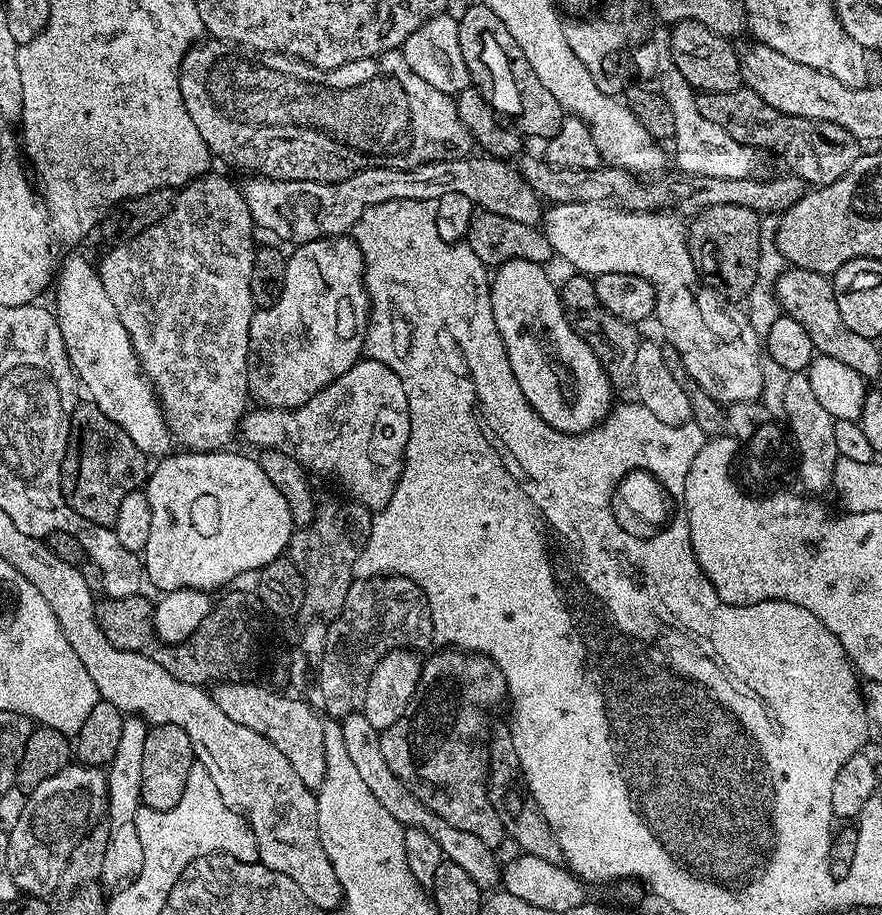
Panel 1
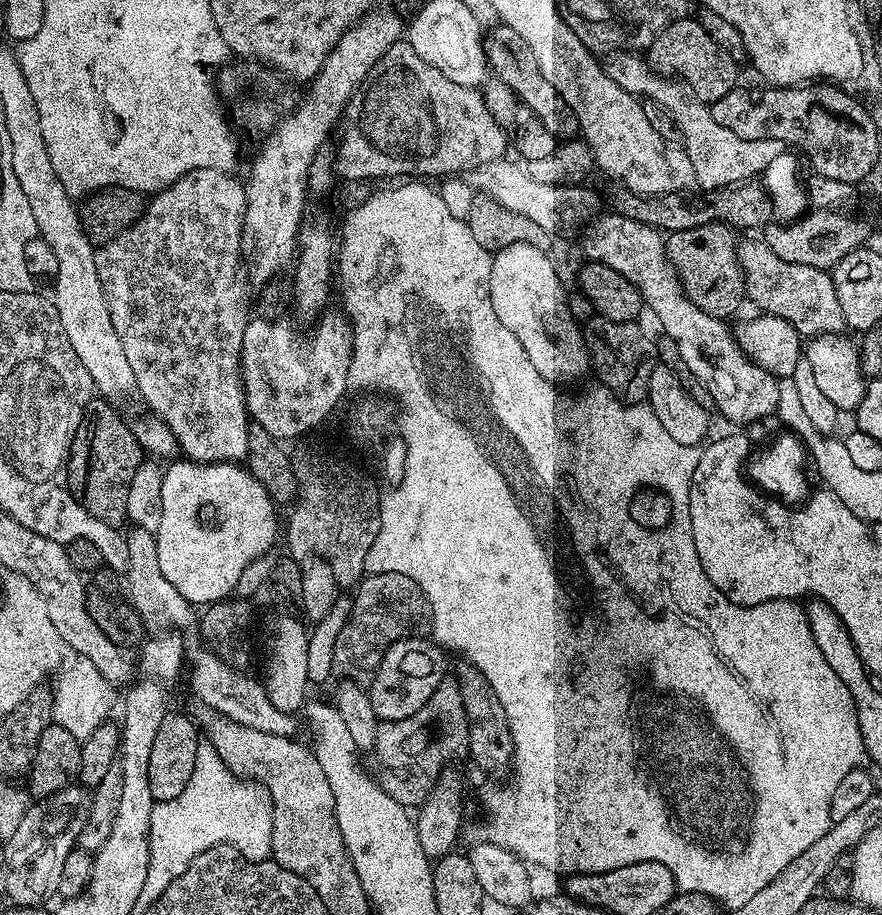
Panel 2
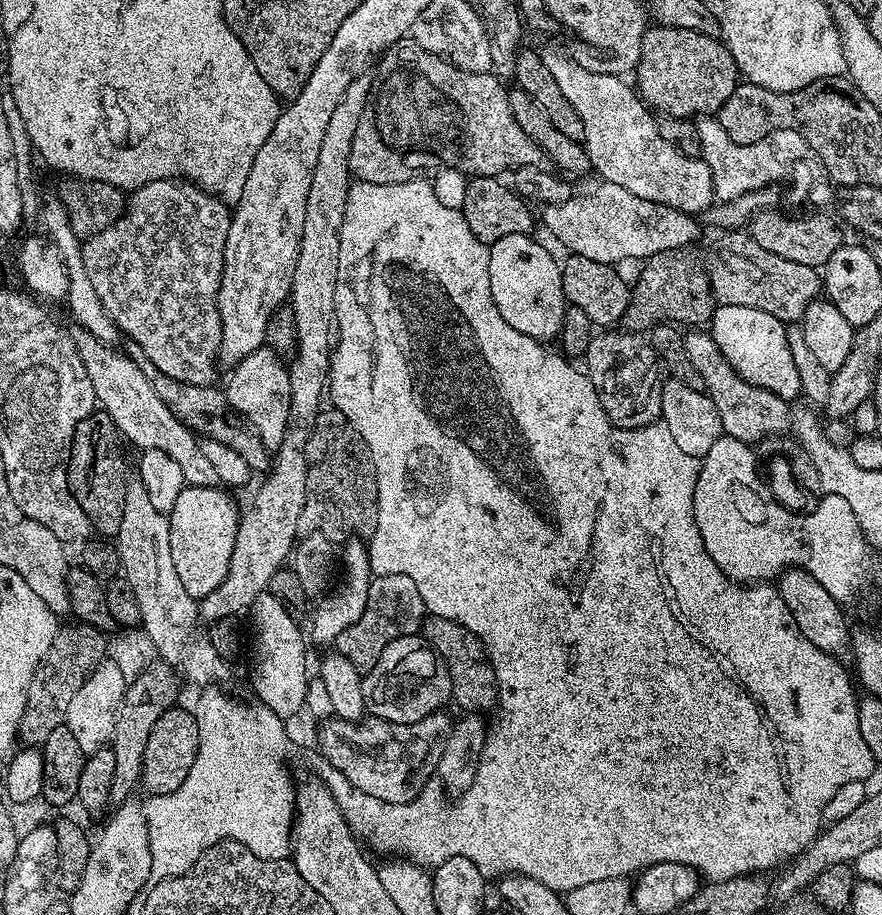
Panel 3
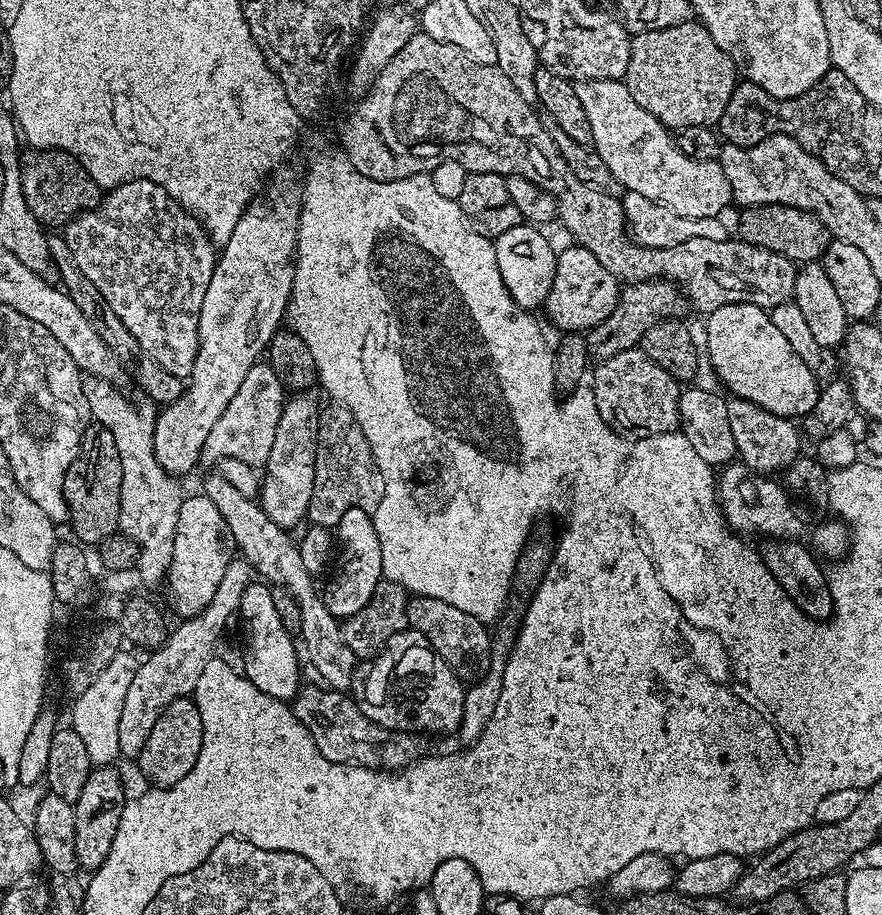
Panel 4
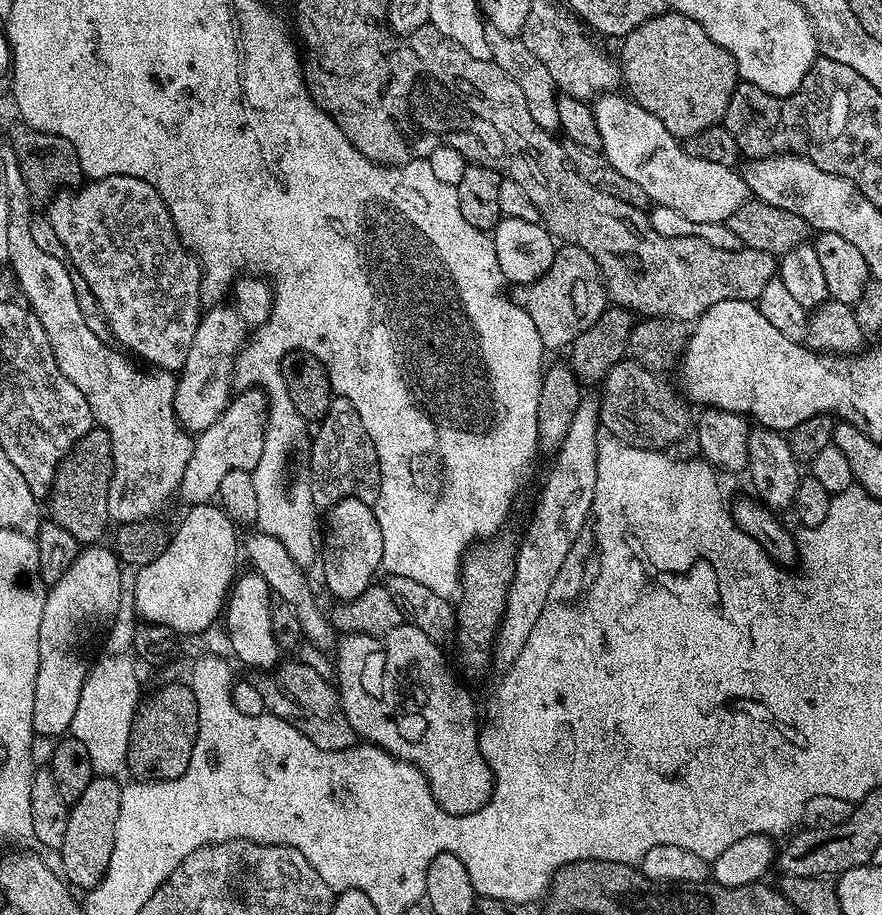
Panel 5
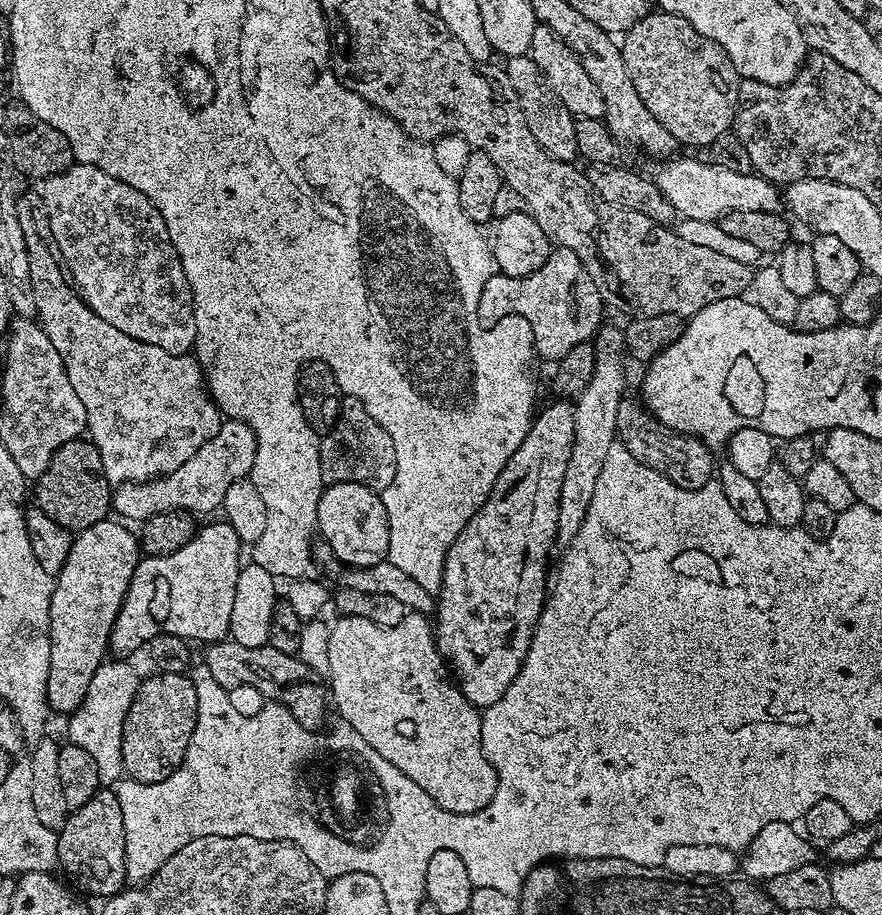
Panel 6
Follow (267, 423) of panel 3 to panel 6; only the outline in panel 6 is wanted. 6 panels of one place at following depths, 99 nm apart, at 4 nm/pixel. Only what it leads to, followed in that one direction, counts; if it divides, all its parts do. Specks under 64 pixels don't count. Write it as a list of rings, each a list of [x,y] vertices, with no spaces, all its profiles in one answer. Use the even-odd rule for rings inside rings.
[[[225,419],[218,434],[197,450],[178,470],[163,478],[144,480],[141,484],[121,484],[111,493],[110,508],[117,517],[125,521],[143,522],[154,518],[154,514],[167,512],[212,512],[223,505],[226,490],[234,482],[245,479],[254,466],[256,435],[248,424],[240,420]]]

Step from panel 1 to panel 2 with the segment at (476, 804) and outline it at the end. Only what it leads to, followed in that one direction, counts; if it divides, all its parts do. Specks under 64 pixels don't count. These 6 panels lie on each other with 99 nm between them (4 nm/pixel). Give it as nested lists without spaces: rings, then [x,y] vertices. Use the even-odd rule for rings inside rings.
[[[445,678],[430,694],[430,698],[413,716],[401,720],[381,723],[374,755],[376,770],[374,776],[391,798],[406,807],[415,809],[423,804],[426,797],[434,790],[441,772],[459,752],[468,746],[468,719],[466,706],[462,706],[460,685],[455,679]]]

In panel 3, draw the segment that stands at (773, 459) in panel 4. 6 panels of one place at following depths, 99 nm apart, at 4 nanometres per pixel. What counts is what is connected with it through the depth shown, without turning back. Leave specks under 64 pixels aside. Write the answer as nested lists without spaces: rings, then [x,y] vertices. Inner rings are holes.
[[[692,330],[684,336],[686,352],[690,354],[690,362],[694,362],[694,370],[702,374],[704,383],[703,391],[718,406],[718,418],[722,418],[724,435],[730,438],[738,438],[738,442],[756,446],[767,436],[776,436],[787,433],[792,422],[792,412],[789,401],[783,400],[778,394],[770,390],[762,390],[750,382],[746,382],[726,362],[722,350],[718,348],[718,342],[704,330]]]

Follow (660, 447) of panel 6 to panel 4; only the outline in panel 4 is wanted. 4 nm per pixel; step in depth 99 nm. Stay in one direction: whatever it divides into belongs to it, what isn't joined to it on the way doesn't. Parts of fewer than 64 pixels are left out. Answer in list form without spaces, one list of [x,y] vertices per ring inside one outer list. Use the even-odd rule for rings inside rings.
[[[641,348],[622,350],[622,354],[599,361],[595,368],[590,387],[596,399],[596,409],[614,431],[639,438],[679,429],[681,385]]]

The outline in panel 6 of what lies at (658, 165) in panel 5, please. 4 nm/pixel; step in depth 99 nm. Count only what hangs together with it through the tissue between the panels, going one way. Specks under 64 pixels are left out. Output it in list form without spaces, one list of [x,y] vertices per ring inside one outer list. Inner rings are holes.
[[[668,158],[654,173],[654,181],[670,205],[683,218],[719,221],[730,210],[762,210],[763,212],[780,212],[782,192],[771,180],[763,180],[755,174],[734,174],[722,166],[705,164],[699,158],[693,160],[676,160]]]

